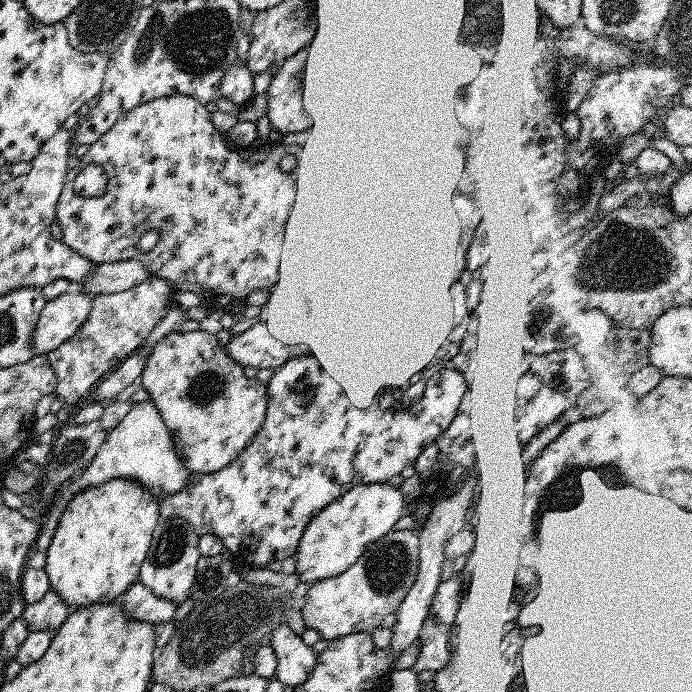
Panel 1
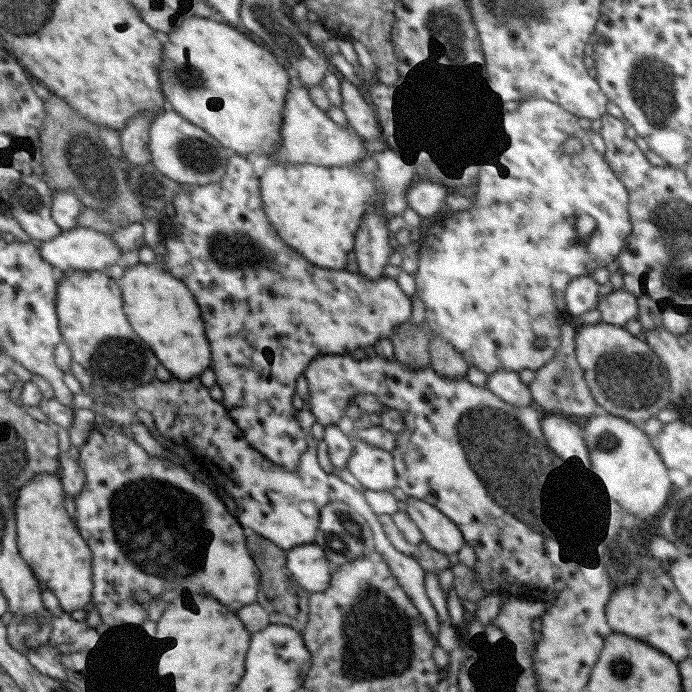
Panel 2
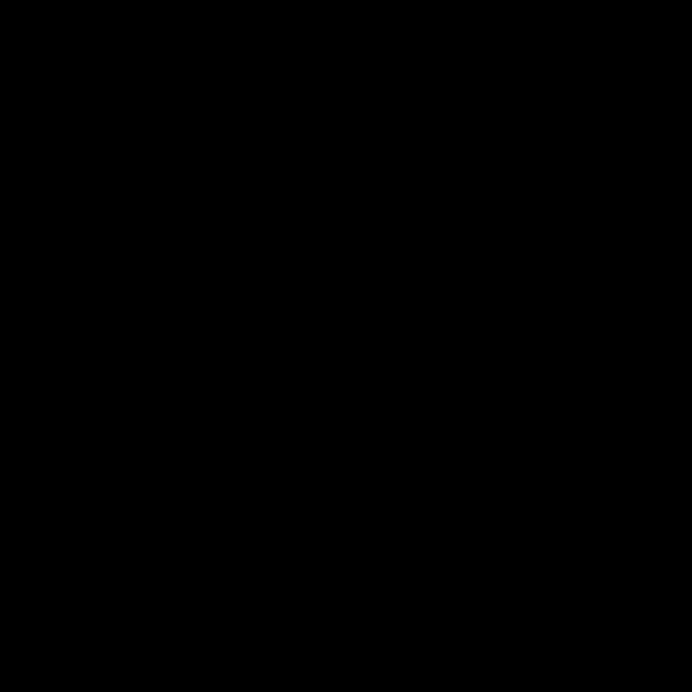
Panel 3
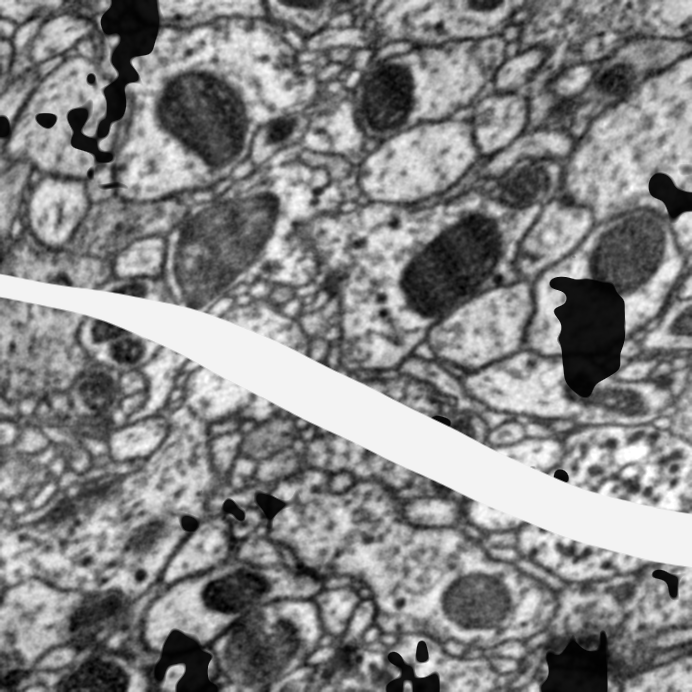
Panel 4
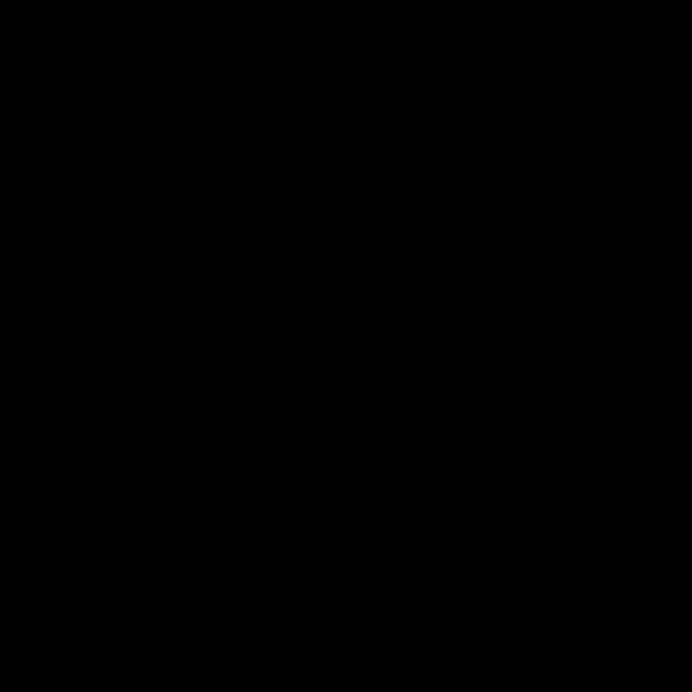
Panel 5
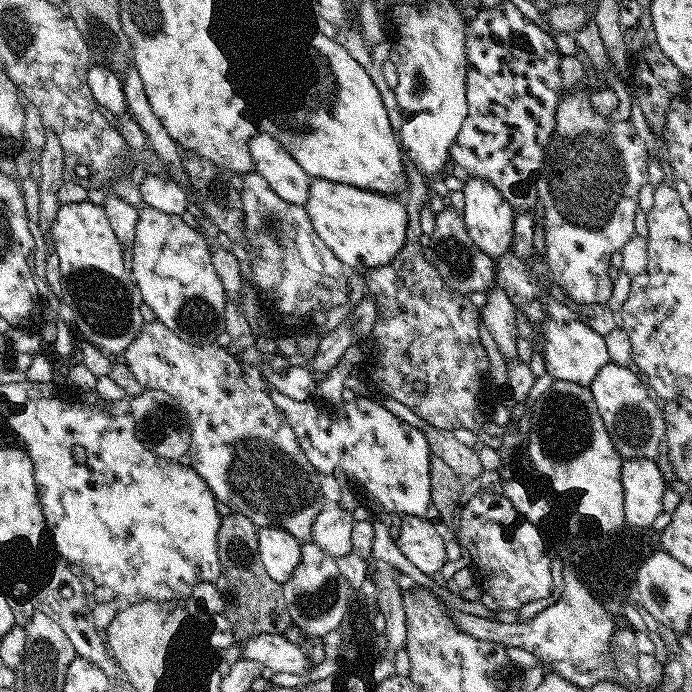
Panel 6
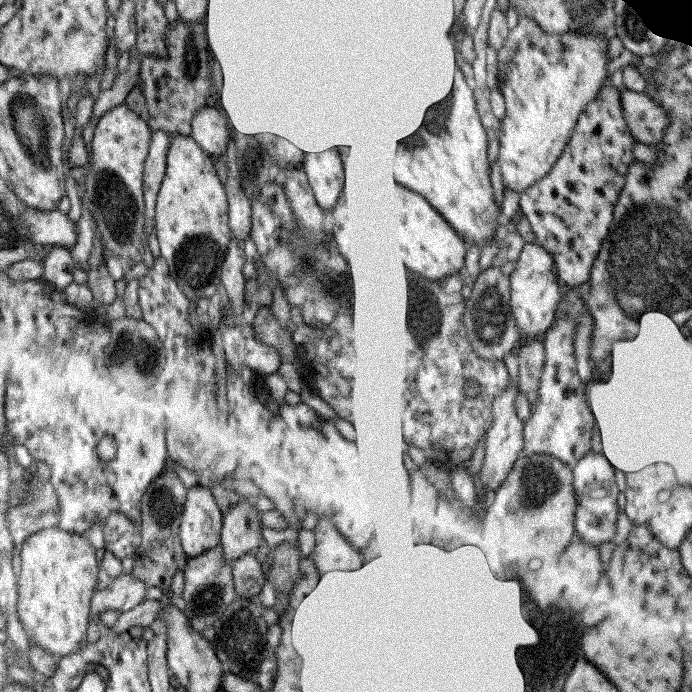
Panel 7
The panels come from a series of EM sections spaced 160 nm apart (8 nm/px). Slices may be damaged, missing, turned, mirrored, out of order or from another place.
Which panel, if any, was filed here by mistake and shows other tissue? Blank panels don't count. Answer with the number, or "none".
none

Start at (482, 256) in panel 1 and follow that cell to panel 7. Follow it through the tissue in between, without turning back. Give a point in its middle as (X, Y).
(339, 565)

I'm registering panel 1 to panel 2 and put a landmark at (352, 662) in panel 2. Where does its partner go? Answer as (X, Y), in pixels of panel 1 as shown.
(670, 270)

